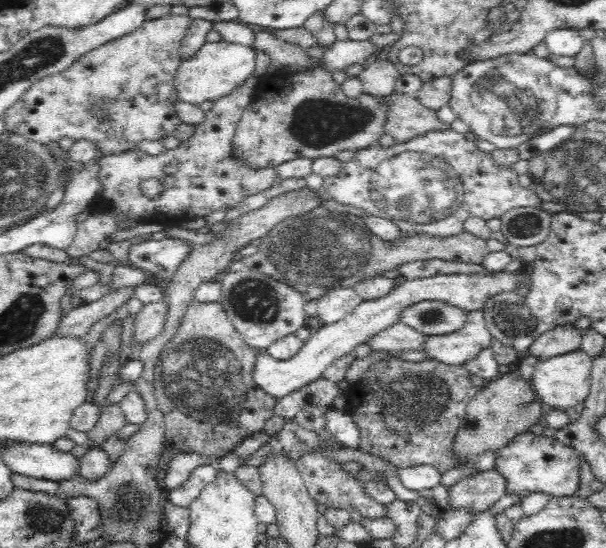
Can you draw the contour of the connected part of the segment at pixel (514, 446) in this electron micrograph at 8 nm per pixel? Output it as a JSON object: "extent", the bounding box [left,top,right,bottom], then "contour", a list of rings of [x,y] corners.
{"extent":[494,431,580,498],"contour":[[[530,431],[518,436],[506,447],[495,452],[494,469],[503,474],[507,482],[505,492],[518,496],[526,496],[539,492],[547,494],[549,498],[560,498],[574,495],[580,481],[580,458],[577,452],[564,447],[552,438],[536,436]]]}

